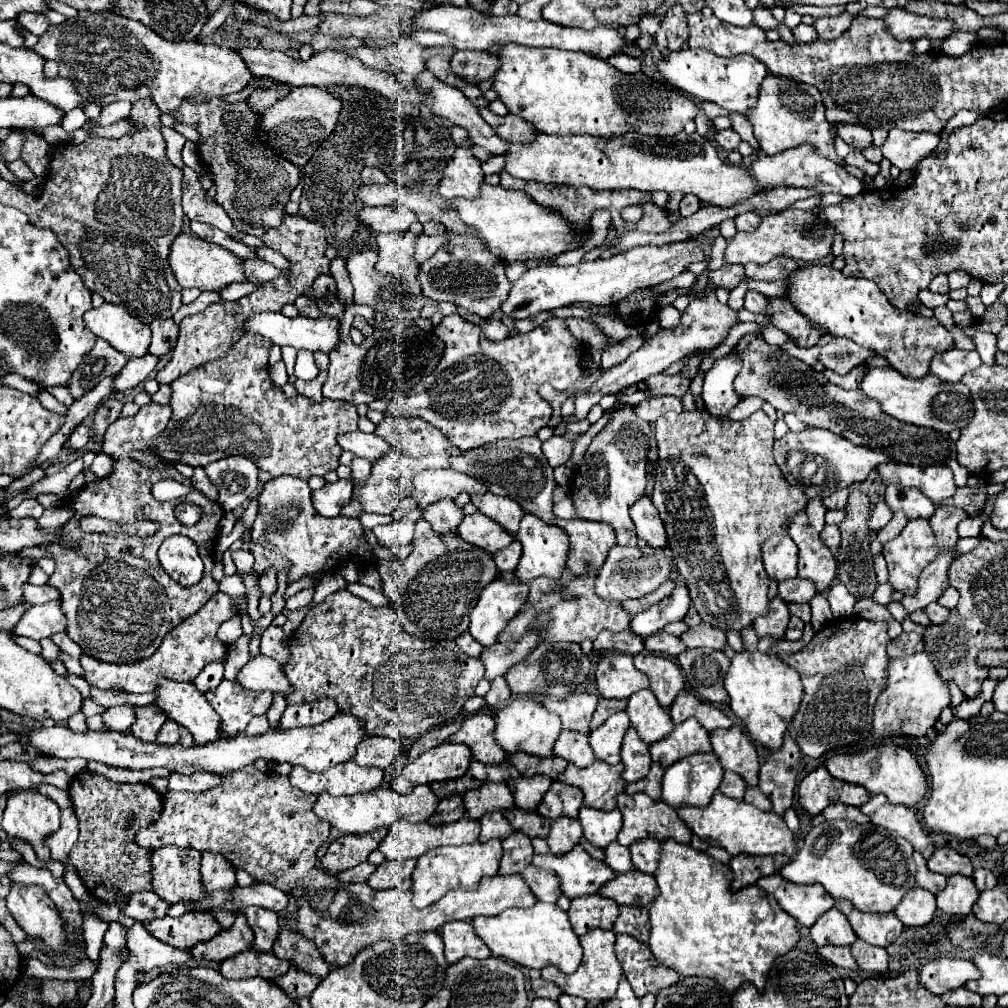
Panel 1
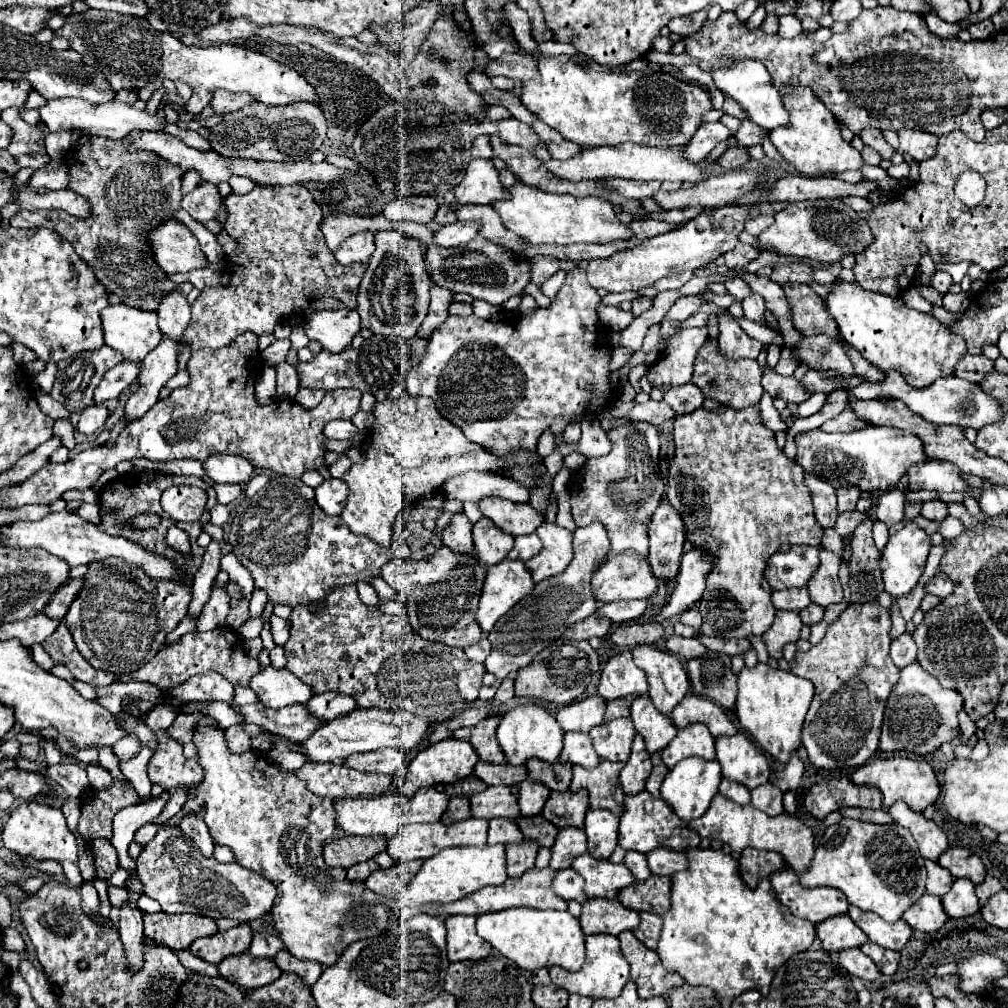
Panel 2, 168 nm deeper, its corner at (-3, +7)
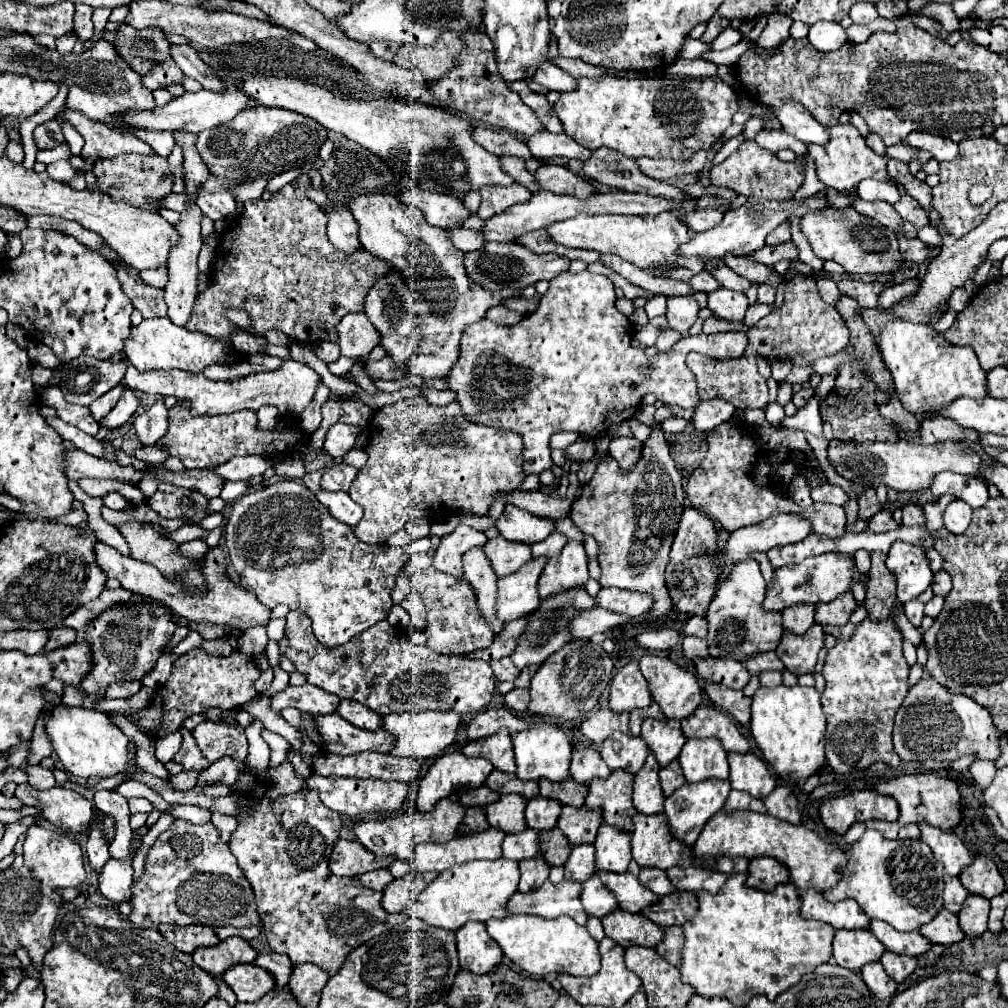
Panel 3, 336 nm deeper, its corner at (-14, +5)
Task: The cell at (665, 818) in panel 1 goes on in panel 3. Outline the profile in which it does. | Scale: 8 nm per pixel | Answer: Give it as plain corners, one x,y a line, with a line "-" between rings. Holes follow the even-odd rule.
642,814
632,816
632,856
640,866
656,866
668,870
672,866
688,868
694,862
692,848
686,848
682,840
670,836
670,822
666,814

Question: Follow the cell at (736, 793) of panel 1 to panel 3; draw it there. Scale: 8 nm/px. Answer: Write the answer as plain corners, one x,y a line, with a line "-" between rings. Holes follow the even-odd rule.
730,790
730,796
724,804
726,810
754,810
754,812
766,812
764,802
758,798
752,798
748,792
738,792
738,790

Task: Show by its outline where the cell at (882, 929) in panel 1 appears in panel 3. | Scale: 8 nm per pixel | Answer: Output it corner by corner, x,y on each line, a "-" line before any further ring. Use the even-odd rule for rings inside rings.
870,920
870,930
894,954
918,956
930,950
930,942
920,932
898,932
896,928
890,928
890,924
886,924
884,920

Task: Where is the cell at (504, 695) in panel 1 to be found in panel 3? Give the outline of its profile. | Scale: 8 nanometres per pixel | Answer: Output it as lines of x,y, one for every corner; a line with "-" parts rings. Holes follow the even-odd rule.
514,688
510,690
506,696
504,696
506,704
516,710
516,712
524,712
528,708
528,700
530,700
530,694
526,688

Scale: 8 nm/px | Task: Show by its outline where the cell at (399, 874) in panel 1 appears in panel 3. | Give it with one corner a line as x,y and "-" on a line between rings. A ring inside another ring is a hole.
412,872
404,878
396,878
384,888
382,906
386,908
386,912
402,912
410,902
416,900
416,896
424,888
426,888
426,882
422,872

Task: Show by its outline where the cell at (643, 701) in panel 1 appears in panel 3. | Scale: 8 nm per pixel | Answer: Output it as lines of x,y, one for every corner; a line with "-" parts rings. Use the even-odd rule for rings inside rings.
644,718
640,736
646,740
660,766
668,766
668,762
672,762
686,744
686,738
682,736
680,728
672,728
668,722
656,718

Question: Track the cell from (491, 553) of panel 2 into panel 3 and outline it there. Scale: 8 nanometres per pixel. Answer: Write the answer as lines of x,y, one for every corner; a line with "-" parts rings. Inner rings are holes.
500,534
486,542
484,552
486,552
496,576
506,576
506,574
516,572
522,564
526,564
532,558
528,544
510,542

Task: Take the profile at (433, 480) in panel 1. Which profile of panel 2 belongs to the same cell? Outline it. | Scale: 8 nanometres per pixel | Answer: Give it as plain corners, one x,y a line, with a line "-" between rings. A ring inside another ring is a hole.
467,472
455,476
451,482
447,482
447,486
443,486
443,494
447,494
447,498
471,502
479,502
487,496
499,496
511,502
529,502
529,492
525,486
487,472

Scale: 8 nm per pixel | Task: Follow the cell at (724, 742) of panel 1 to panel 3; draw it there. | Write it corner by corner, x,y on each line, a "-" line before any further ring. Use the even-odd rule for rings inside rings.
754,752
728,754
730,764
730,784
734,790
746,790
756,798
766,798
778,784
776,776
770,772
766,762

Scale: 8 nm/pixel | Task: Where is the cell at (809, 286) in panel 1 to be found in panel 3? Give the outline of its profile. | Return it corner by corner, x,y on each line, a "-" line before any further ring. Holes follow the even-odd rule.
892,318
878,332
878,350
880,356
894,378
894,388
904,408
914,414
934,414
938,408
950,404
958,396
974,396
984,398
986,392
986,372
980,368
978,358
970,346
954,346
940,332
936,332
930,324
914,324
910,320

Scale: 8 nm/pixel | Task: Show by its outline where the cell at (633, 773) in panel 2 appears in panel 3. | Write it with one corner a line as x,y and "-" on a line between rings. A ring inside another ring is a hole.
650,752
642,770
634,778
634,806
638,812
656,814
664,810
664,794
658,780
660,764

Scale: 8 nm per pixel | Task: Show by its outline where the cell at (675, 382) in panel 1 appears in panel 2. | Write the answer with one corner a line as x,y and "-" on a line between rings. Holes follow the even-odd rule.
685,384
685,386
679,386
675,390
665,390
665,398
663,398
673,410
677,416
683,416
683,414
691,414
693,410
699,410
703,406
703,392
695,386
695,384

